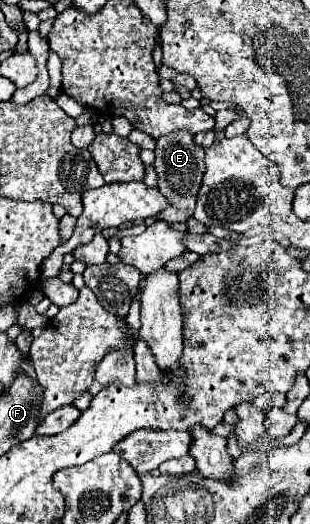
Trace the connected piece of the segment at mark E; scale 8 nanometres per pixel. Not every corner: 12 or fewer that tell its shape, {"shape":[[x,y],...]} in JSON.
{"shape":[[178,130],[156,140],[160,218],[186,222],[204,176],[204,150]]}

